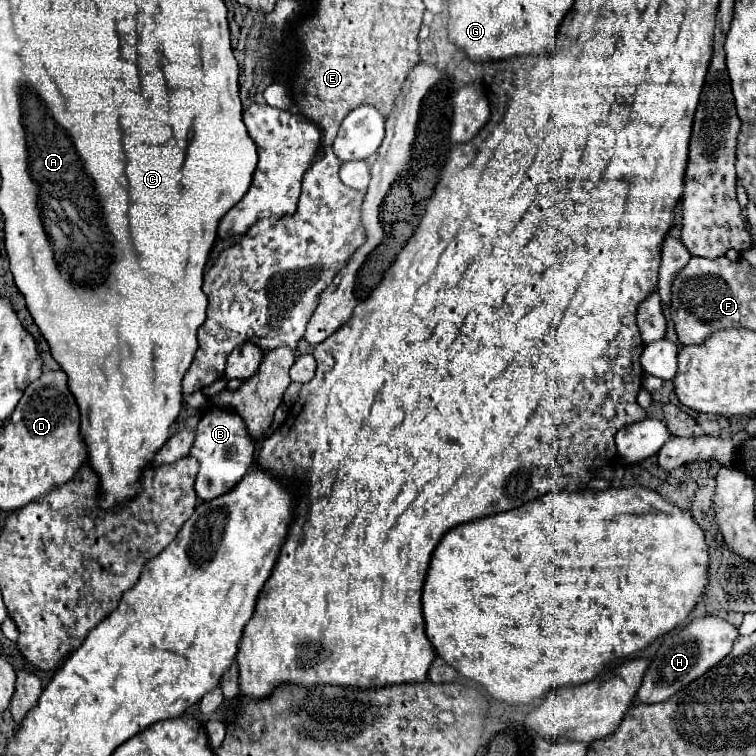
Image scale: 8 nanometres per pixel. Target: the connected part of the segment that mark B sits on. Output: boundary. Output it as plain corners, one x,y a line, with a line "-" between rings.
212,407
202,415
196,427
196,439
190,455
200,463
200,471
196,477
196,493
202,501
212,501
238,485
238,481
248,473
254,457
254,441
246,431
242,419
226,409

